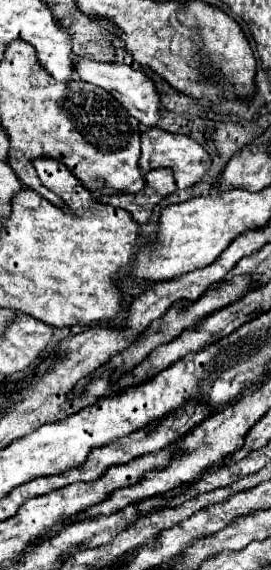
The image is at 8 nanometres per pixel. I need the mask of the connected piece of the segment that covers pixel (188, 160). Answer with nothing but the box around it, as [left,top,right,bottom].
[139,128,211,188]

